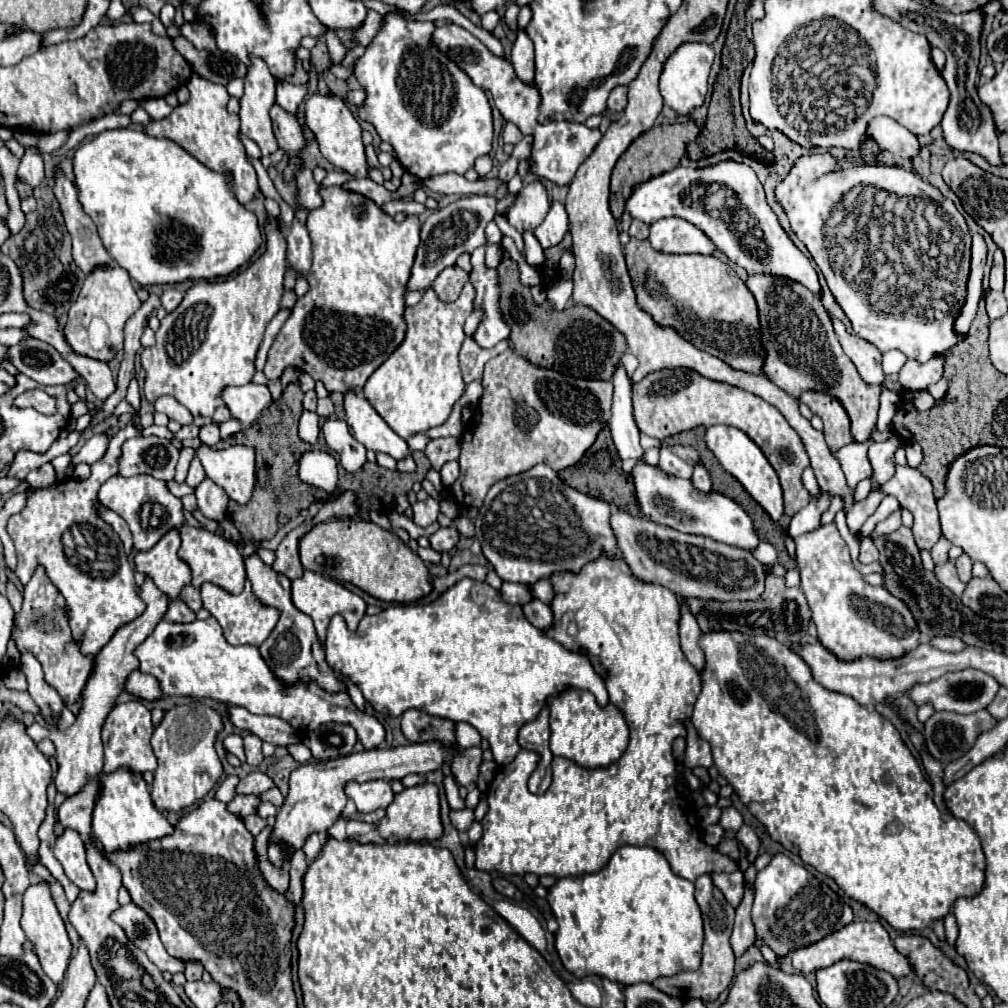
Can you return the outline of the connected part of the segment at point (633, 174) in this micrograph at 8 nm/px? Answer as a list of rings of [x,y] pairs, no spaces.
[[[694,121],[686,123],[674,123],[674,125],[658,125],[650,131],[642,133],[618,159],[614,171],[612,171],[612,183],[610,183],[610,211],[616,217],[616,221],[622,219],[626,197],[630,197],[634,185],[640,185],[642,181],[650,181],[650,177],[658,177],[658,173],[666,173],[670,169],[676,169],[682,155],[686,153],[686,145],[698,135],[698,127]]]

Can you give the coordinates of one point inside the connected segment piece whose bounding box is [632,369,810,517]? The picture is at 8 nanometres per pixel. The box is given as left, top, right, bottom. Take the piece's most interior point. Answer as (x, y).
(669, 401)

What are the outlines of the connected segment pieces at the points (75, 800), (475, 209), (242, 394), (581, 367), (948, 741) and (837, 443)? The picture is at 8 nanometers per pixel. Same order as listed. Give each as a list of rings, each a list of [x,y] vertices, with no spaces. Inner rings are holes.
[[[98,781],[88,783],[80,793],[68,797],[62,803],[62,807],[58,809],[60,823],[66,829],[78,831],[82,837],[88,837],[92,833],[90,817],[94,811],[94,801],[98,801]]]
[[[488,195],[460,197],[458,201],[450,203],[448,207],[432,211],[426,217],[426,221],[422,223],[422,231],[420,231],[422,241],[420,241],[416,261],[414,261],[414,267],[412,267],[412,277],[408,281],[408,291],[432,285],[436,275],[446,265],[456,265],[458,255],[462,255],[464,251],[472,253],[476,247],[484,245],[486,243],[484,229],[494,219],[494,215],[496,215],[496,199],[488,197]],[[476,239],[484,239],[484,241],[476,241]]]
[[[248,383],[242,387],[226,387],[222,397],[234,419],[242,421],[244,425],[252,425],[268,407],[270,391],[266,385]]]
[[[504,253],[498,267],[498,285],[500,285],[500,313],[510,325],[510,341],[514,353],[528,359],[532,365],[564,371],[564,375],[612,381],[614,369],[618,369],[622,355],[626,353],[626,337],[616,331],[606,319],[596,311],[584,305],[576,305],[568,311],[554,313],[546,301],[542,307],[536,307],[530,295],[530,287],[524,287],[518,279],[518,267]]]
[[[986,709],[970,715],[940,711],[924,723],[924,737],[930,755],[942,765],[948,765],[968,753],[976,737],[994,725],[996,719]]]
[[[806,391],[800,395],[800,401],[806,403],[810,411],[824,421],[824,437],[832,451],[854,441],[850,433],[848,413],[836,397],[818,391]]]

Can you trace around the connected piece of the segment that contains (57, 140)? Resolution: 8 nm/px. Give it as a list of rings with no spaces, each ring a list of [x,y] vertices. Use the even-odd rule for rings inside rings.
[[[58,131],[58,133],[52,133],[52,135],[42,135],[42,137],[38,137],[36,151],[38,151],[40,155],[52,153],[52,151],[60,149],[66,139],[68,139],[68,131]]]

